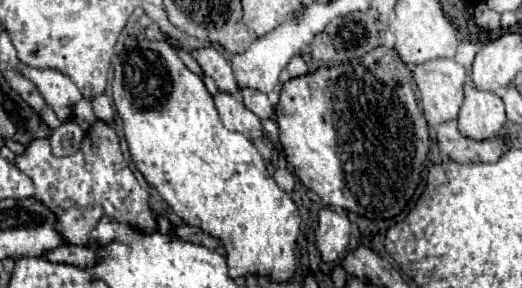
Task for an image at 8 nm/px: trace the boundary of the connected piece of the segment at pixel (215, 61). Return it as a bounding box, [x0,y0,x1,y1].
[190,46,238,94]

